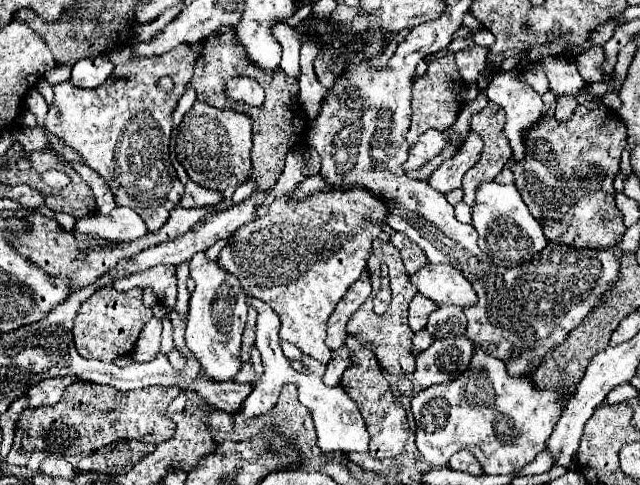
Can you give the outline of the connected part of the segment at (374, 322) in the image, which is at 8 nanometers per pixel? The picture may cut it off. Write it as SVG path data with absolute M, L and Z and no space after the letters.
M374 240L372 242L372 252L370 252L370 258L368 258L368 272L370 272L370 280L372 280L372 288L374 292L378 290L378 284L380 284L380 264L386 264L388 270L390 270L390 288L392 288L392 300L390 300L390 306L388 306L388 312L384 316L376 316L374 310L372 310L372 300L374 300L374 294L368 296L368 300L354 312L354 316L350 318L346 330L348 334L356 336L364 346L368 346L380 366L394 374L394 376L406 376L410 378L412 372L414 372L414 356L410 352L412 348L412 336L414 332L410 330L408 326L408 304L410 300L418 294L416 286L410 282L410 274L406 272L404 268L404 262L400 258L400 250L390 244L390 242L382 242L382 240Z

